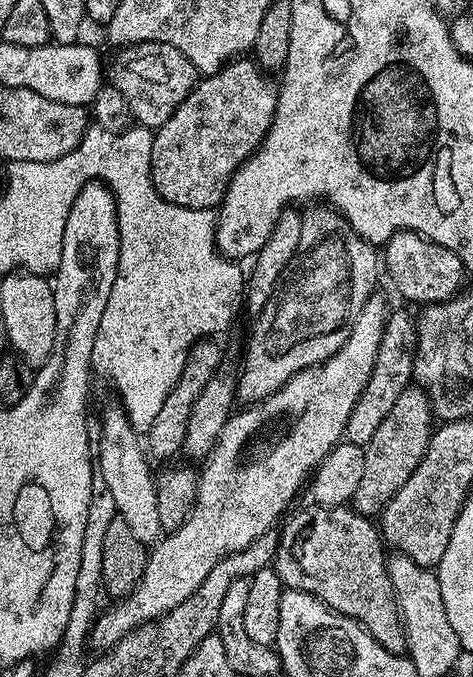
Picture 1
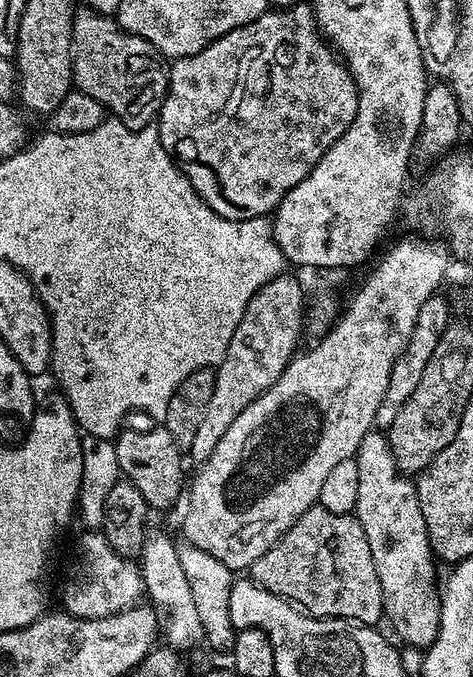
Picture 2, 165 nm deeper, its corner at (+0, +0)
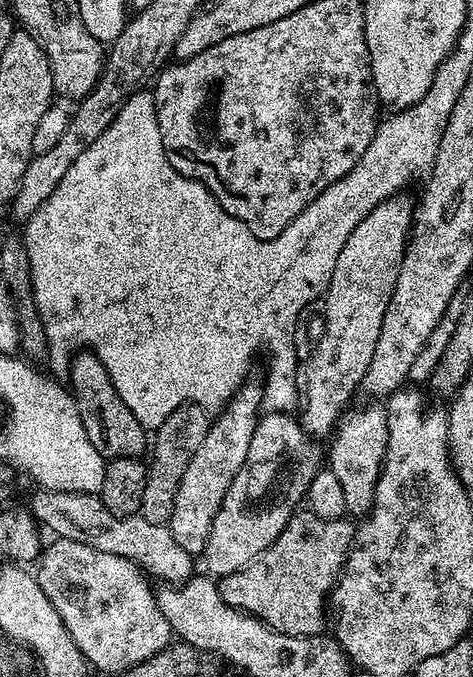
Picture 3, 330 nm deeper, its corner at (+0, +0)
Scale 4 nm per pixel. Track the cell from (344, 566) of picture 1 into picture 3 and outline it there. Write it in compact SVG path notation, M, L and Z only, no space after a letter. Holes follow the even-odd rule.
M297 510L297 511L293 512L292 517L290 517L288 519L288 521L286 522L286 526L282 530L282 534L279 536L279 538L276 539L276 541L273 542L273 544L269 548L267 548L267 550L265 550L263 552L263 554L261 554L260 557L258 557L258 559L252 560L248 565L245 566L245 568L239 568L239 570L236 572L225 571L223 573L224 577L222 577L222 578L219 577L218 587L220 589L220 597L222 598L222 602L226 602L232 608L237 608L237 610L239 610L239 612L248 612L252 616L257 616L257 618L259 620L261 620L262 623L269 624L269 626L271 626L275 630L275 632L281 632L282 634L286 634L287 636L318 636L318 635L321 635L321 633L323 633L325 631L324 612L325 612L325 616L326 616L326 609L329 607L331 594L333 592L334 587L336 586L336 583L340 580L341 572L344 569L344 564L347 562L348 553L353 548L353 535L354 535L354 524L351 519L345 518L342 520L327 520L326 518L318 518L317 516L315 516L314 513L309 512L307 510Z

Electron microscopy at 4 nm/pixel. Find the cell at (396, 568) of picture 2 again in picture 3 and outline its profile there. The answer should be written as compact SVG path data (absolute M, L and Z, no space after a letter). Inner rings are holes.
M368 403L372 404L358 409L348 421L345 419L330 440L332 442L330 467L334 474L338 474L342 490L346 490L348 512L353 517L358 516L356 518L366 517L375 502L376 483L387 452L387 410L383 403Z

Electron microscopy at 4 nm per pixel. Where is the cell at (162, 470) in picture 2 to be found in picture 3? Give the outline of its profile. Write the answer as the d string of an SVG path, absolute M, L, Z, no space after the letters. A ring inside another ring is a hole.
M77 351L73 355L70 365L71 376L70 392L75 397L86 435L90 438L94 449L98 450L98 454L104 456L106 461L131 456L143 457L150 444L149 433L138 422L138 418L134 418L130 406L126 406L126 402L122 402L118 390L114 390L114 382L110 378L106 366L102 366L100 359L93 352Z

